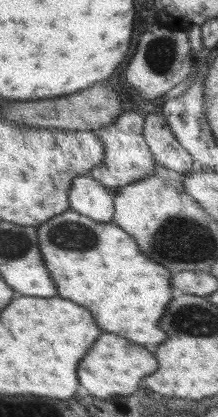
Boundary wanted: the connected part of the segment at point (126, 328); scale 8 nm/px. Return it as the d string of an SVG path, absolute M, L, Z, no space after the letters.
M71 208L38 225L37 235L41 245L39 250L41 255L45 255L44 262L49 276L55 280L55 286L59 287L59 297L83 304L93 313L93 320L99 323L103 331L123 336L131 342L151 349L167 341L167 334L157 323L176 296L171 287L171 277L174 273L165 269L163 265L153 265L153 261L137 249L137 242L133 240L133 236L112 221L98 222Z

